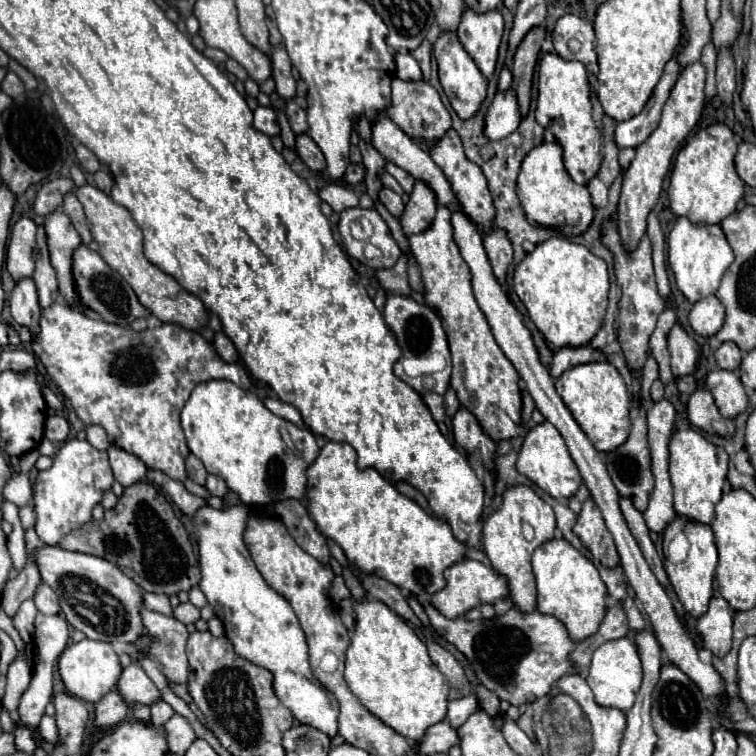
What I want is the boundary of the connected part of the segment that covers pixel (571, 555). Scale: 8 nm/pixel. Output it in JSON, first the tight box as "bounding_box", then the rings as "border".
{"bounding_box":[532,538,606,642],"border":[[[552,538],[534,550],[532,568],[538,584],[538,612],[564,622],[574,642],[592,636],[606,614],[606,584],[596,566],[568,540]]]}

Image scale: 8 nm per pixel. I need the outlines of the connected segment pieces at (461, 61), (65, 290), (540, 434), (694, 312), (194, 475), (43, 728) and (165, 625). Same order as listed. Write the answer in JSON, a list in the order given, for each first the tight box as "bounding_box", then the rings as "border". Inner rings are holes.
[{"bounding_box":[434,32,486,120],"border":[[[442,32],[434,44],[434,56],[438,62],[438,74],[440,74],[440,84],[450,100],[450,106],[454,108],[454,112],[466,120],[472,118],[478,108],[482,106],[484,98],[486,98],[486,78],[482,76],[482,72],[478,70],[478,66],[474,64],[474,60],[468,56],[468,52],[464,50],[464,46],[458,42],[456,32]]]},{"bounding_box":[44,210,80,304],"border":[[[54,210],[54,214],[44,216],[44,230],[48,230],[46,242],[52,266],[58,272],[60,292],[70,304],[78,304],[78,294],[74,290],[74,280],[72,280],[72,252],[74,248],[80,246],[80,236],[74,230],[70,218],[60,210]]]},{"bounding_box":[516,422,582,500],"border":[[[542,422],[526,434],[524,444],[520,448],[520,454],[518,454],[516,468],[520,474],[528,476],[536,486],[540,486],[544,492],[548,492],[550,496],[554,496],[558,500],[566,500],[566,498],[574,496],[582,484],[580,472],[574,464],[574,460],[570,458],[570,452],[566,448],[564,438],[550,422]]]},{"bounding_box":[688,296,724,338],"border":[[[716,296],[698,300],[688,316],[692,330],[704,338],[714,336],[724,324],[724,306]]]},{"bounding_box":[186,454,206,484],"border":[[[188,454],[188,458],[186,458],[186,472],[188,472],[188,476],[196,482],[196,484],[204,484],[206,482],[206,468],[204,468],[204,464],[200,462],[200,458],[196,458],[194,454]]]},{"bounding_box":[38,716,58,746],"border":[[[44,716],[44,718],[42,718],[42,722],[40,722],[40,726],[38,726],[38,730],[40,730],[40,734],[42,734],[42,738],[44,738],[44,740],[48,740],[48,742],[50,742],[50,744],[54,744],[54,746],[58,746],[56,722],[54,722],[54,718],[52,718],[52,716]]]},{"bounding_box":[140,606,188,684],"border":[[[144,606],[140,608],[140,616],[146,632],[156,638],[156,642],[148,650],[150,656],[154,654],[162,662],[164,676],[170,676],[170,682],[186,684],[188,680],[188,660],[184,652],[188,640],[186,626],[172,616],[150,612]]]}]

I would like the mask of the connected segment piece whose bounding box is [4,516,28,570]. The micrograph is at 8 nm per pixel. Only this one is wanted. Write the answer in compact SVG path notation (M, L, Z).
M4 516L4 518L14 526L14 532L8 536L8 550L10 550L14 568L22 570L28 562L28 554L26 554L26 548L24 548L26 544L24 544L24 530L20 526L20 518L18 516Z

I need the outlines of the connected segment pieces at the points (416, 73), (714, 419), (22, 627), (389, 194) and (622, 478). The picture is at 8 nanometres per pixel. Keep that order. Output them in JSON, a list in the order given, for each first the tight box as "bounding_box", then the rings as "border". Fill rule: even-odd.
[{"bounding_box":[394,52,422,80],"border":[[[396,52],[394,62],[396,62],[396,76],[398,78],[402,78],[402,80],[422,80],[420,66],[408,52]]]},{"bounding_box":[688,382,734,436],"border":[[[700,382],[698,390],[688,400],[688,418],[696,428],[708,434],[724,434],[724,436],[734,434],[734,420],[720,416],[714,398],[704,386],[704,382]]]},{"bounding_box":[12,600,38,642],"border":[[[26,600],[26,602],[22,602],[18,614],[16,614],[14,620],[12,620],[24,642],[32,642],[32,636],[34,636],[34,618],[36,618],[36,614],[38,614],[38,610],[36,610],[34,602],[32,602],[32,600]]]},{"bounding_box":[380,188,404,218],"border":[[[382,188],[382,192],[380,192],[380,202],[388,208],[388,212],[390,212],[394,218],[400,218],[400,216],[402,216],[402,212],[404,212],[404,202],[402,202],[402,198],[400,198],[396,192],[392,192],[392,190],[388,190],[388,188]]]},{"bounding_box":[606,406,654,512],"border":[[[644,406],[630,408],[630,418],[632,418],[632,432],[622,446],[618,446],[616,450],[606,454],[606,468],[610,472],[610,478],[616,486],[616,490],[620,492],[620,496],[630,498],[634,508],[644,512],[648,506],[650,494],[654,490],[654,476],[650,470],[650,448],[648,448],[648,440],[646,440],[646,408]]]}]

